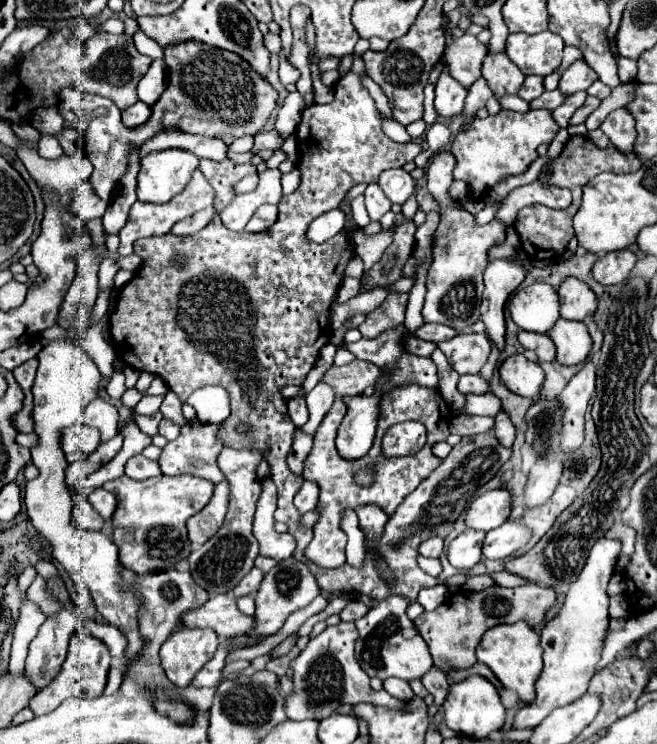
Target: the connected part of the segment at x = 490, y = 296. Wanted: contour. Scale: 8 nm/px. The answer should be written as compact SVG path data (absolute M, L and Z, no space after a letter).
M493 260L485 270L485 292L481 302L481 318L487 326L489 340L499 348L505 348L505 304L509 296L525 280L525 270L519 262Z

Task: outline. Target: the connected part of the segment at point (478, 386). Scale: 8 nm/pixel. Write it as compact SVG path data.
M465 374L465 376L459 378L457 388L459 388L461 394L467 394L467 392L487 392L489 390L489 384L481 376Z

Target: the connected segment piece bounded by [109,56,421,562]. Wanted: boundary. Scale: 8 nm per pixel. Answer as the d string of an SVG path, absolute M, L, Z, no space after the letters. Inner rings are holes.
M357 56L353 70L333 84L333 102L311 104L303 110L301 122L295 132L299 142L297 168L301 172L301 184L293 194L281 198L277 222L269 230L259 234L231 232L221 224L219 216L221 210L235 197L233 186L241 178L257 171L257 167L251 164L233 164L231 160L201 160L199 170L215 191L216 214L213 220L191 236L167 234L139 238L135 242L135 254L143 258L143 264L135 272L133 280L119 290L117 306L109 320L109 332L117 346L119 358L135 370L163 376L169 388L179 396L179 400L187 400L193 390L207 384L223 386L231 394L233 412L225 422L225 434L221 440L227 448L255 448L263 452L263 458L271 466L271 480L279 490L275 520L289 526L289 534L297 540L293 558L299 562L305 560L303 550L313 538L313 528L301 526L301 514L293 504L295 492L299 492L303 478L295 476L285 462L287 452L293 444L295 426L287 416L287 402L281 396L281 388L289 384L301 386L309 370L315 366L319 350L329 342L329 310L343 280L345 266L353 258L353 244L349 238L351 228L341 230L337 236L323 244L309 242L305 238L305 228L309 228L309 224L319 214L330 211L330 206L339 206L345 192L355 184L377 182L383 170L399 168L405 162L411 162L421 152L419 144L395 144L383 134L381 116L367 88L361 86L361 74L365 74L365 68L363 60ZM179 252L189 256L189 264L183 270L171 266L171 258ZM237 424L247 424L249 432L237 434Z

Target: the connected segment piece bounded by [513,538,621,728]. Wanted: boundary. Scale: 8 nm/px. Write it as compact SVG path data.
M599 538L591 548L587 564L583 566L579 578L569 586L565 604L553 616L545 628L541 630L541 646L543 646L543 672L537 680L537 696L531 704L523 706L513 726L515 728L535 728L543 722L549 712L559 706L565 706L579 696L583 696L589 688L589 682L595 674L597 662L601 660L601 650L605 644L605 634L609 628L609 596L607 584L615 570L615 560L621 552L621 540Z

